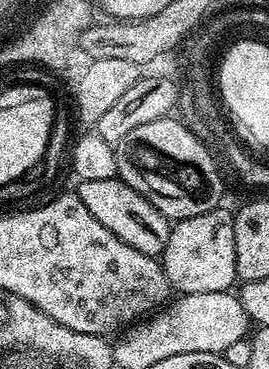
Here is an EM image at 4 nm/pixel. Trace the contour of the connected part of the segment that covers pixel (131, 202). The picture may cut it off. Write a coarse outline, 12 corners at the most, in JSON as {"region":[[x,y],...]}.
{"region":[[118,176],[79,180],[105,230],[162,257],[172,221]]}

